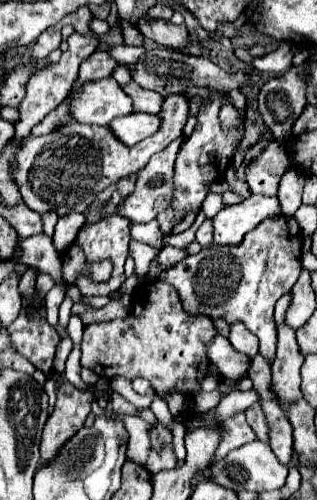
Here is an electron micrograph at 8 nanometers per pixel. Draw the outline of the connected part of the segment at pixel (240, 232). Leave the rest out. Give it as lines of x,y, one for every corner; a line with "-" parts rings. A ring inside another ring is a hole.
251,196
241,204
225,206
213,218
215,244
239,244
243,236
253,230
267,216
279,216
277,196

